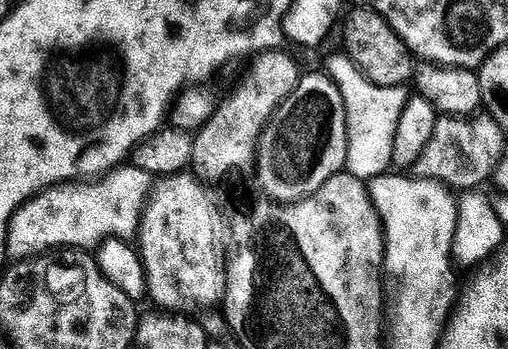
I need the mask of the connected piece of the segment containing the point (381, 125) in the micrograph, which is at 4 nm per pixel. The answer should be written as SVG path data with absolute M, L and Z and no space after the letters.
M347 55L332 57L326 66L332 82L342 91L348 124L348 163L346 172L365 183L383 177L393 168L394 135L398 135L398 119L402 119L404 104L410 93L407 88L378 87L362 75L362 71Z

